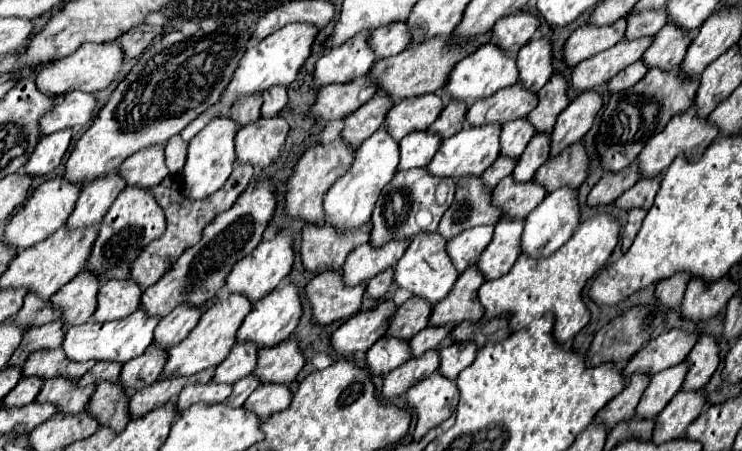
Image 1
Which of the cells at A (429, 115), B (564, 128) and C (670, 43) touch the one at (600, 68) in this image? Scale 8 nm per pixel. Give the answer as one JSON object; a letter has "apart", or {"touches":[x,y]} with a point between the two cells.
{"A":"apart","B":{"touches":[586,90]},"C":{"touches":[647,48]}}

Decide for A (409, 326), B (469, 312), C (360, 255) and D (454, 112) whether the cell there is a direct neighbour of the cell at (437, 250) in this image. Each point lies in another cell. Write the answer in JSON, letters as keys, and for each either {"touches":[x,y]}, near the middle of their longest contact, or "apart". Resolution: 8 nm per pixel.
{"A":{"touches":[425,299]},"B":{"touches":[450,290]},"C":{"touches":[403,254]},"D":"apart"}

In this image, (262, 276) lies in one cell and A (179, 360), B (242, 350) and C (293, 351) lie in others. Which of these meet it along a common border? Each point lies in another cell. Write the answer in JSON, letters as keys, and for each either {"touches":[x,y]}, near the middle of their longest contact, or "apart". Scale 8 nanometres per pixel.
{"A":{"touches":[239,293]},"B":"apart","C":"apart"}

